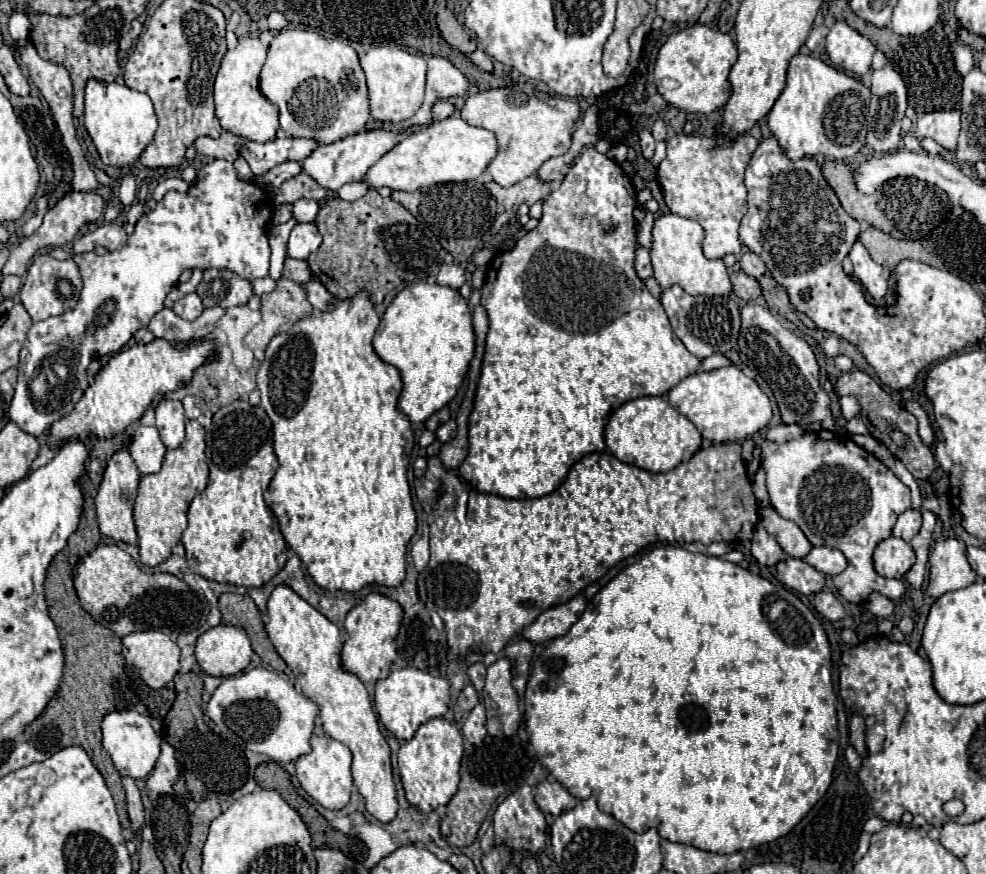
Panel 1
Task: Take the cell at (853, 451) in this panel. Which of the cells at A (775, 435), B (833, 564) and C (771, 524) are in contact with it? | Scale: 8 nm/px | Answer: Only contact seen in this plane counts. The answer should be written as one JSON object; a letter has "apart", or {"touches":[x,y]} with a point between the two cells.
{"A":{"touches":[785,441]},"B":{"touches":[840,551]},"C":{"touches":[794,523]}}

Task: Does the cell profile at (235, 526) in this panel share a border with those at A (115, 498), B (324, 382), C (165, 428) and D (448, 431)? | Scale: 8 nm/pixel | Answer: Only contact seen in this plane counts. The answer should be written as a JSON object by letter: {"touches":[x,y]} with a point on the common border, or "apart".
{"A":"apart","B":{"touches":[272,449]},"C":"apart","D":"apart"}

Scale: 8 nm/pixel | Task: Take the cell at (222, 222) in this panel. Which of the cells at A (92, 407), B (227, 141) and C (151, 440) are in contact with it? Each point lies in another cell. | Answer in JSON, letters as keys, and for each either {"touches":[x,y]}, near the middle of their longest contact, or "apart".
{"A":{"touches":[70,412]},"B":{"touches":[222,159]},"C":"apart"}

